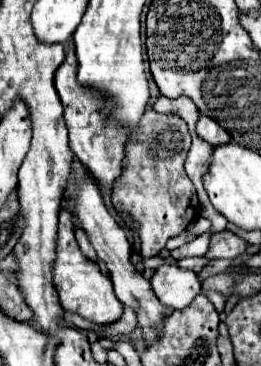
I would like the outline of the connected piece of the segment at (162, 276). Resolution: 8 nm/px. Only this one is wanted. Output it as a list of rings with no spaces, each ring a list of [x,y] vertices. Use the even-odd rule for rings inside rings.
[[[160,266],[152,276],[152,288],[158,300],[176,310],[186,308],[200,294],[200,280],[192,270],[180,266]]]

